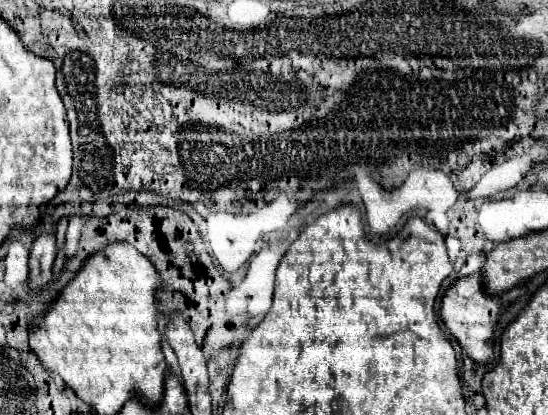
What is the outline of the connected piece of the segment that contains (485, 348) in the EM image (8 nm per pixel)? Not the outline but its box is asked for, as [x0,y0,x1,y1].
[440,270,501,364]

